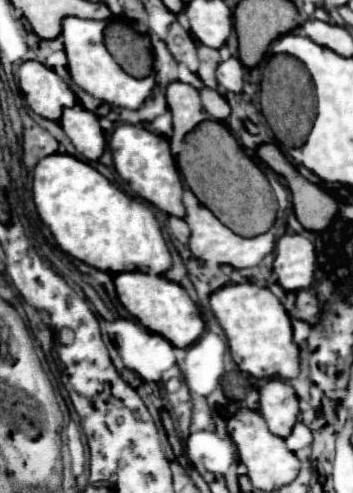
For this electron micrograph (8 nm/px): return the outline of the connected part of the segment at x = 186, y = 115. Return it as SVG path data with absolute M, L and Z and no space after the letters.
M173 81L167 87L167 103L173 115L173 137L171 137L171 149L177 149L185 137L187 131L191 131L197 123L209 119L207 111L201 105L199 91L181 81Z

